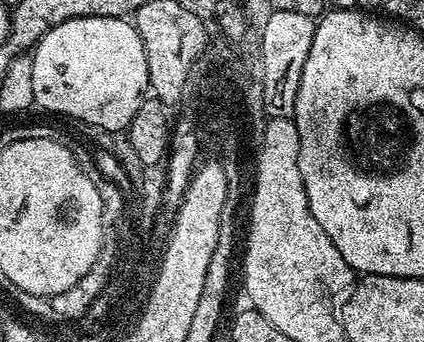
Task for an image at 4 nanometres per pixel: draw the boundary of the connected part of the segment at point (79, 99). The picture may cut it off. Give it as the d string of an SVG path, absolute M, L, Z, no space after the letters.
M95 16L90 18L69 18L66 22L61 22L58 26L52 26L49 31L42 34L41 39L38 40L36 46L31 51L33 59L33 87L35 88L35 96L41 97L41 102L55 111L67 112L70 116L75 116L78 120L93 122L105 130L112 130L114 132L121 132L126 129L133 115L139 112L139 108L143 101L143 97L150 93L149 89L149 73L147 72L147 52L143 48L143 40L139 36L136 26L128 17L123 18L108 18L107 16Z

